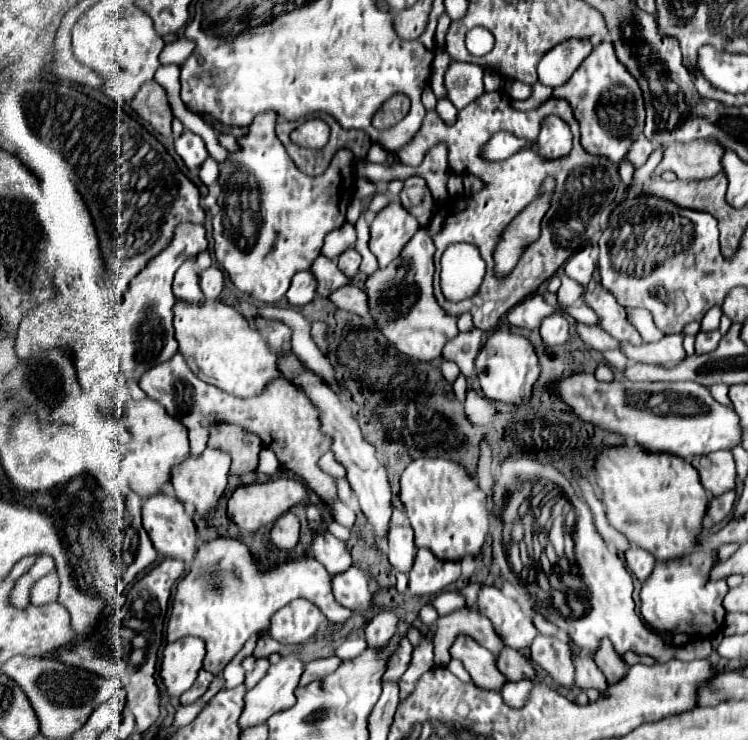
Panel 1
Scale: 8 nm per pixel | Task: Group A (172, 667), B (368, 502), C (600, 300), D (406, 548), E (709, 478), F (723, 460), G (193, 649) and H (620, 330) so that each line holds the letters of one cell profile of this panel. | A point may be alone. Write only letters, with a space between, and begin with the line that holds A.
A G
B
C H
D
E F

